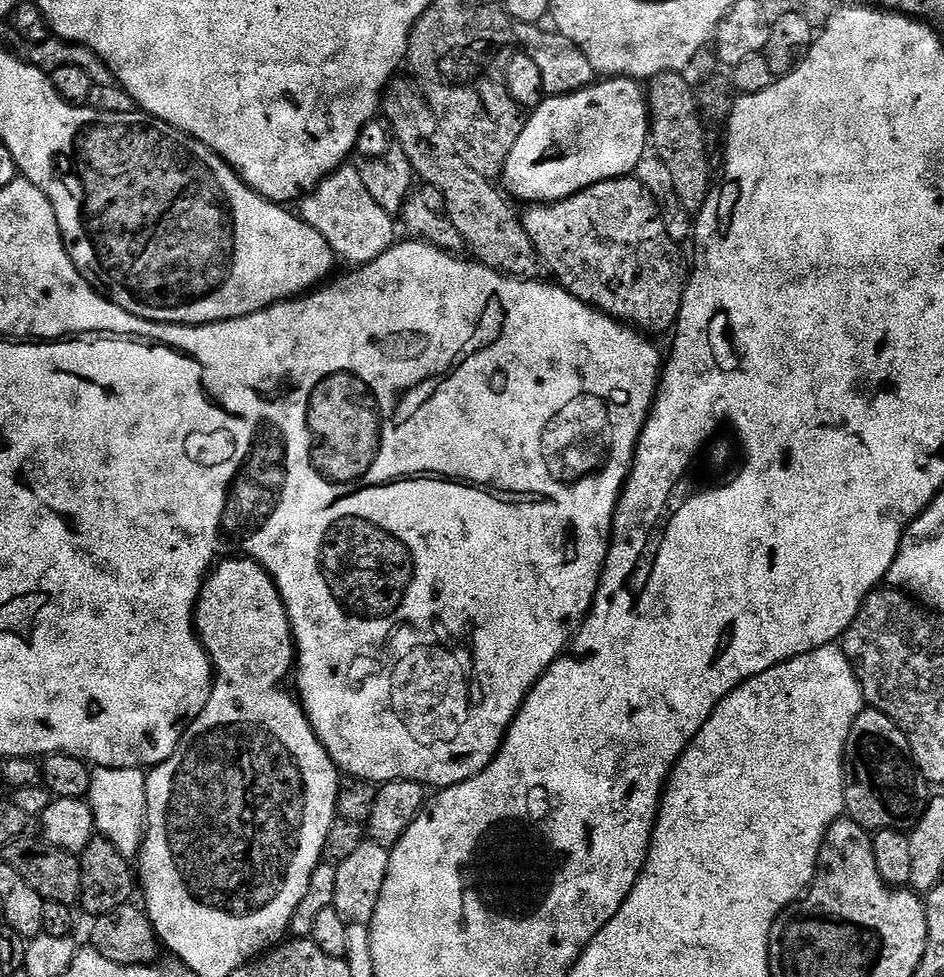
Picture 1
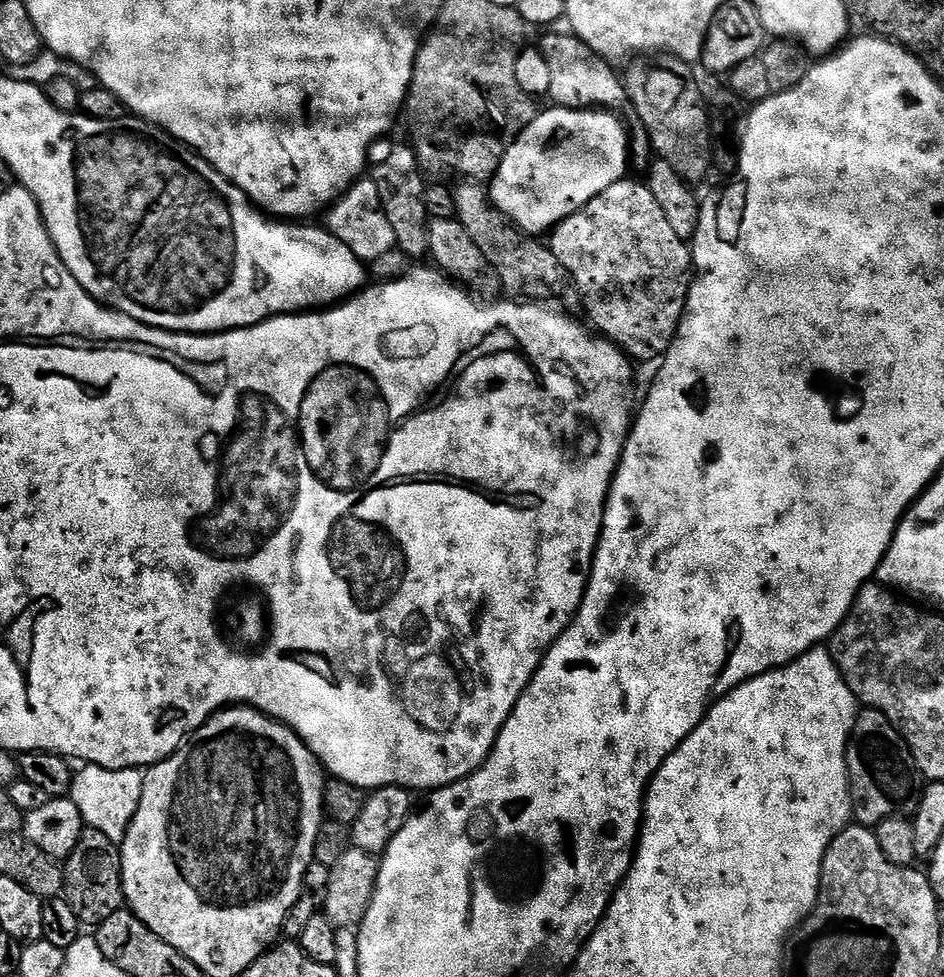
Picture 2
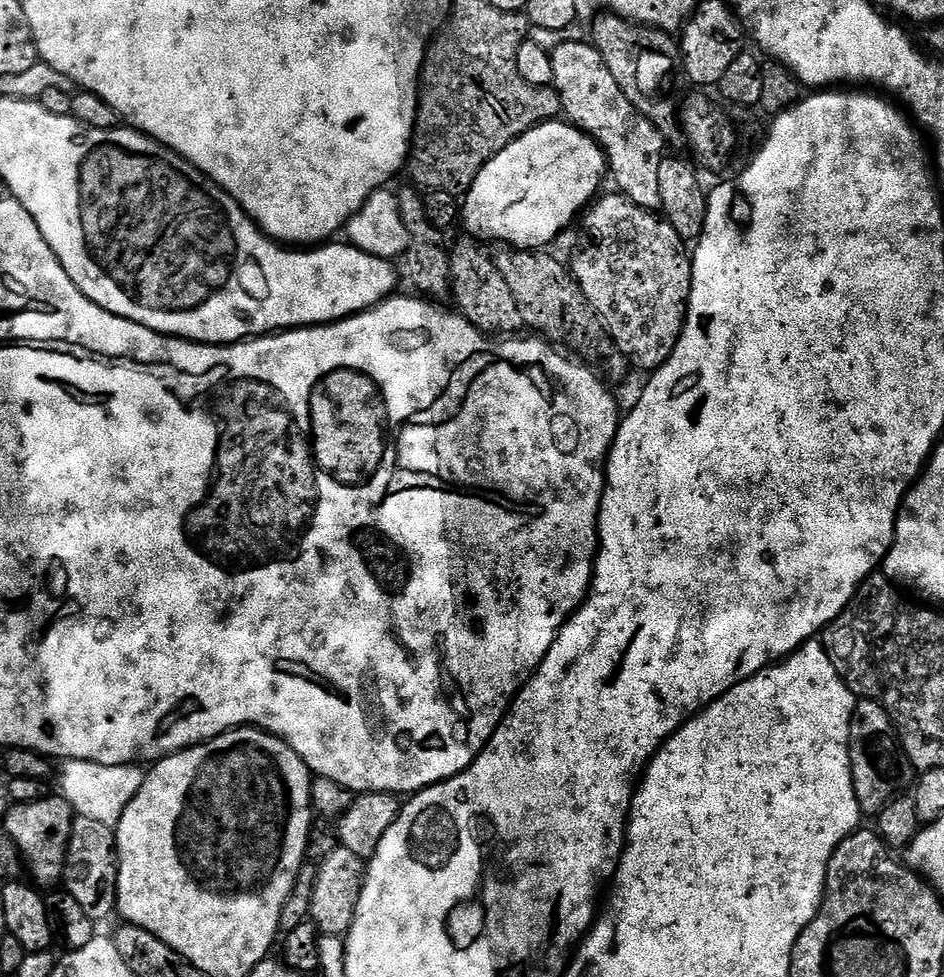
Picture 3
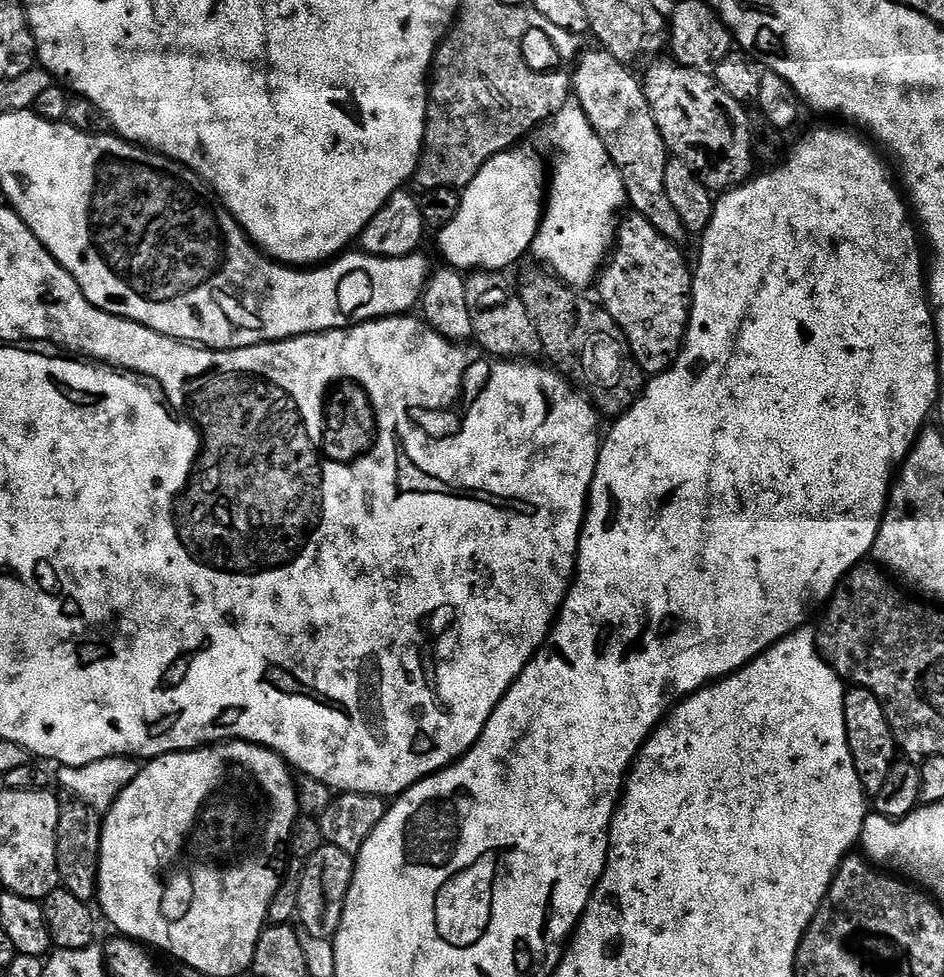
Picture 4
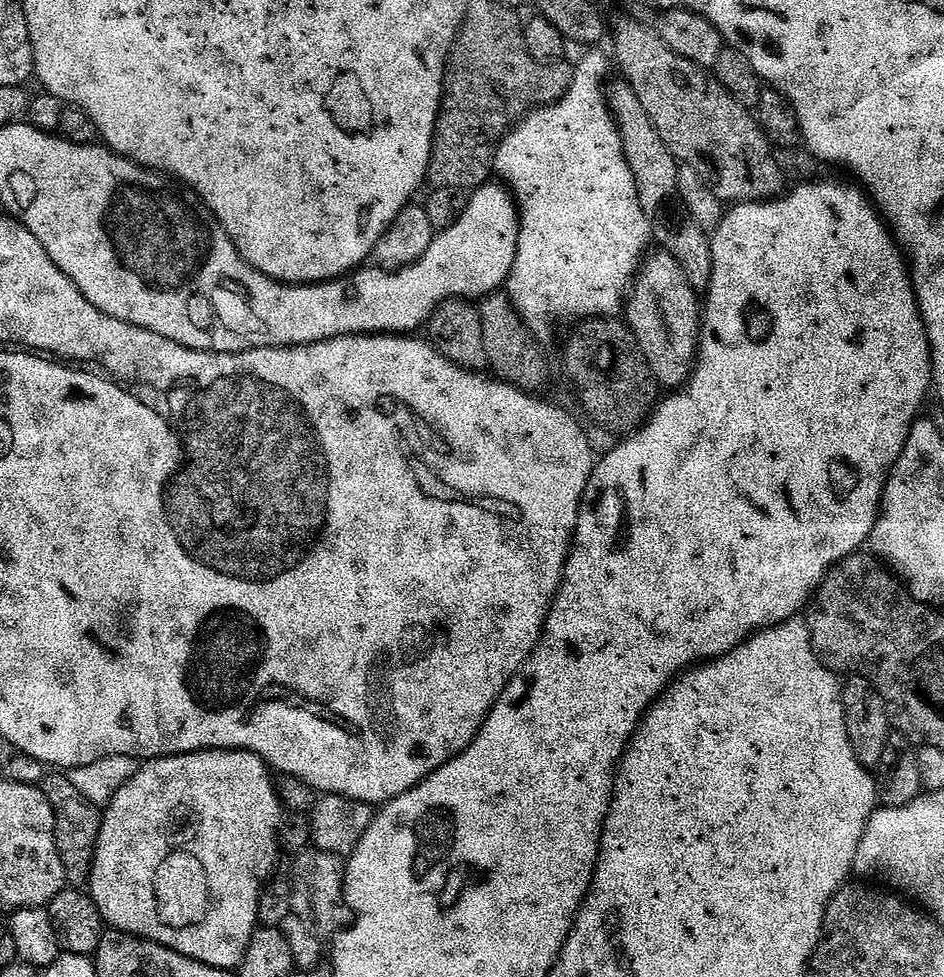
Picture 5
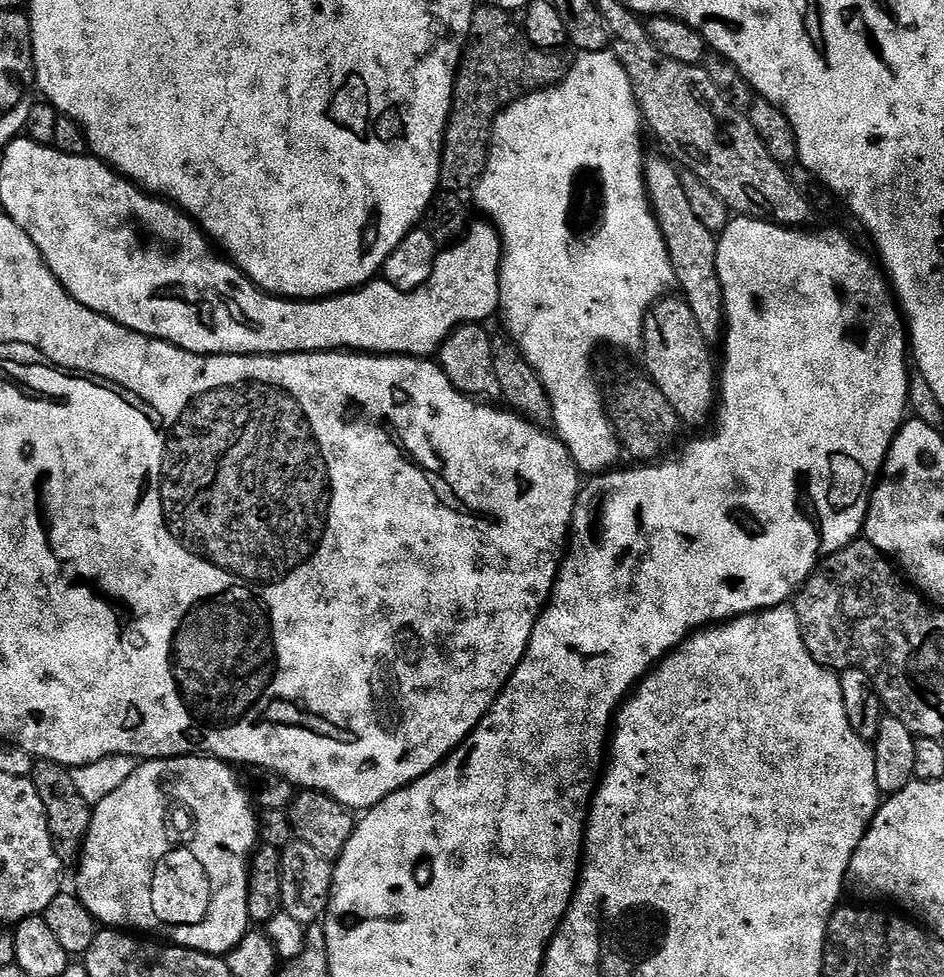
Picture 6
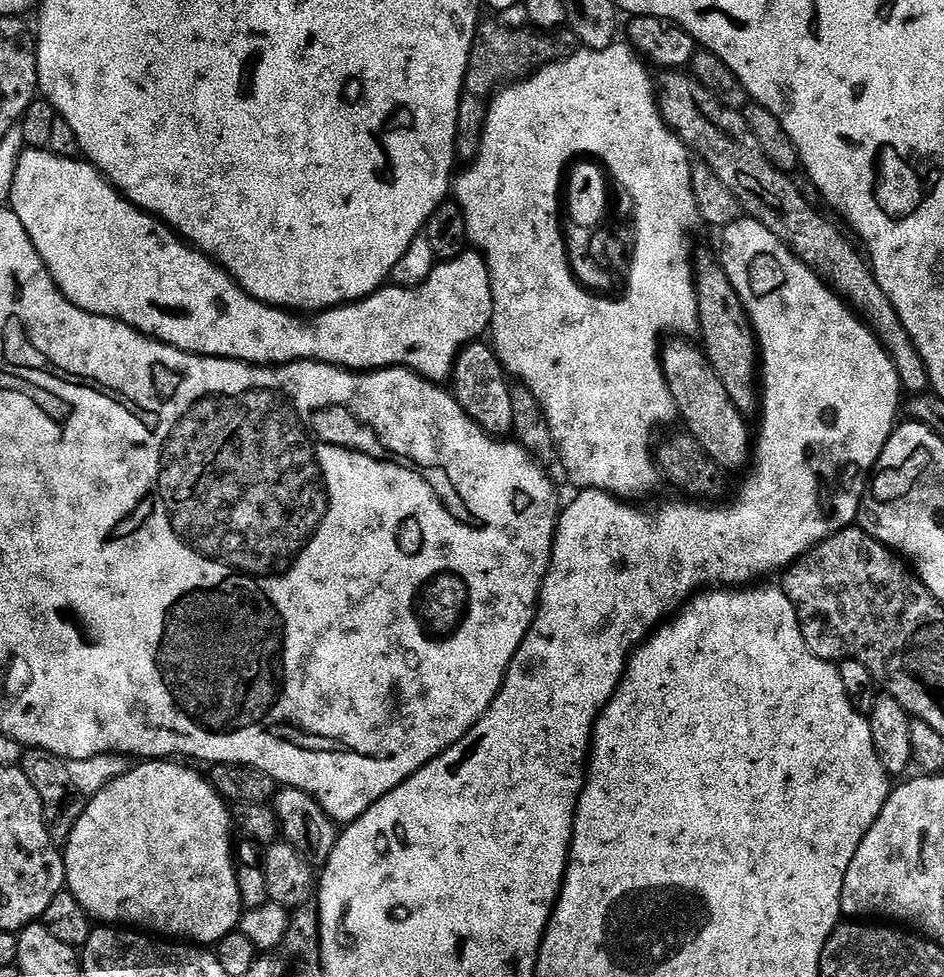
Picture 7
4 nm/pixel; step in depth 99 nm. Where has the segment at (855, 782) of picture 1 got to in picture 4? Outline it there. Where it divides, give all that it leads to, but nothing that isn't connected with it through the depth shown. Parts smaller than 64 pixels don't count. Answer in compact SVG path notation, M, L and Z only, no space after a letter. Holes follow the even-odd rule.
M852 686L844 694L844 713L846 714L846 734L850 742L850 754L854 758L858 778L862 782L865 793L875 798L886 786L892 767L898 762L898 745L890 722L886 718L886 710L873 692Z

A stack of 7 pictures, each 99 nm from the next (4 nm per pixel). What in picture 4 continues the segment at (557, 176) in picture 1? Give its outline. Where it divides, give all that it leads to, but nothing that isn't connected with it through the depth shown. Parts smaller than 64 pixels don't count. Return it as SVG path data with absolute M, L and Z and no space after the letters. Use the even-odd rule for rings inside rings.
M509 150L490 158L478 170L474 182L463 189L460 197L460 209L450 222L438 233L440 252L444 255L443 263L447 267L459 270L464 274L477 272L503 273L504 268L519 262L523 256L527 257L532 250L532 243L540 229L540 220L544 217L546 207L546 168L536 156L521 150Z

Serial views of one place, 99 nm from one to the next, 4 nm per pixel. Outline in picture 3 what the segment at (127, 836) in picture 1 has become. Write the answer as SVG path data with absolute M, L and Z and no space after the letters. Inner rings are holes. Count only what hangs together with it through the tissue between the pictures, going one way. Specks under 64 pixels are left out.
M66 760L59 765L58 776L60 772L60 788L59 795L64 797L66 803L70 805L73 813L77 816L85 816L86 818L95 818L97 822L102 822L102 826L110 826L115 829L119 824L122 814L126 810L126 806L130 806L130 802L138 794L138 790L142 790L142 782L146 775L145 769L136 764L123 764L122 766L102 766L98 762L86 762L85 760Z

